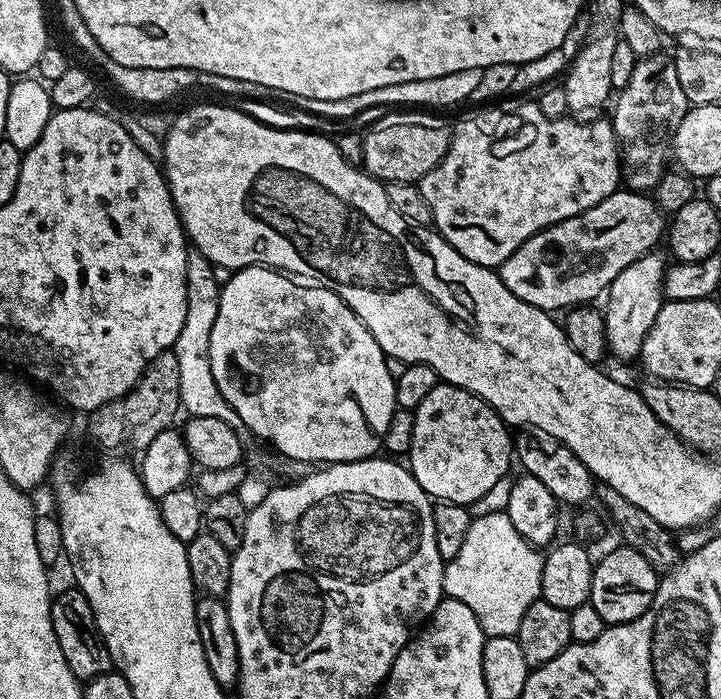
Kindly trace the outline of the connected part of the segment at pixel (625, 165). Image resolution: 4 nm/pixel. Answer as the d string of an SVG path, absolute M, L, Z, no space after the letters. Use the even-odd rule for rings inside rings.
M657 54L637 59L630 82L619 89L611 105L612 132L620 146L621 181L633 192L653 191L667 171L666 158L672 147L672 135L690 107L682 82L678 82L675 63L663 60ZM620 96L620 97L618 97Z

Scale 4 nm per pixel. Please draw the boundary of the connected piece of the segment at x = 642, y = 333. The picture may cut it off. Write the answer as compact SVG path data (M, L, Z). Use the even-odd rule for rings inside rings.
M653 250L638 258L638 262L626 266L626 270L622 270L622 274L618 274L618 278L614 278L614 282L608 287L606 293L608 305L602 308L605 342L607 351L620 360L635 361L639 357L646 342L646 334L650 334L650 326L654 326L658 310L666 302L664 299L666 256L663 251L661 252Z

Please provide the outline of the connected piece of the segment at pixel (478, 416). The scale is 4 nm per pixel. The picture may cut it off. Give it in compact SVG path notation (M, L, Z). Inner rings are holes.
M437 382L434 390L430 390L430 394L426 394L426 398L422 398L420 405L414 409L414 438L406 460L418 486L422 486L433 501L445 500L467 506L477 502L494 482L509 475L508 463L514 460L514 440L509 425L482 398L453 384Z

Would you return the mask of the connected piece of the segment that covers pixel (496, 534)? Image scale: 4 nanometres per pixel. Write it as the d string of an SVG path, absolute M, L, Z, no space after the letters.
M505 511L473 519L462 550L444 565L444 595L447 599L466 602L482 626L485 637L515 636L528 607L541 599L541 549L522 538Z

